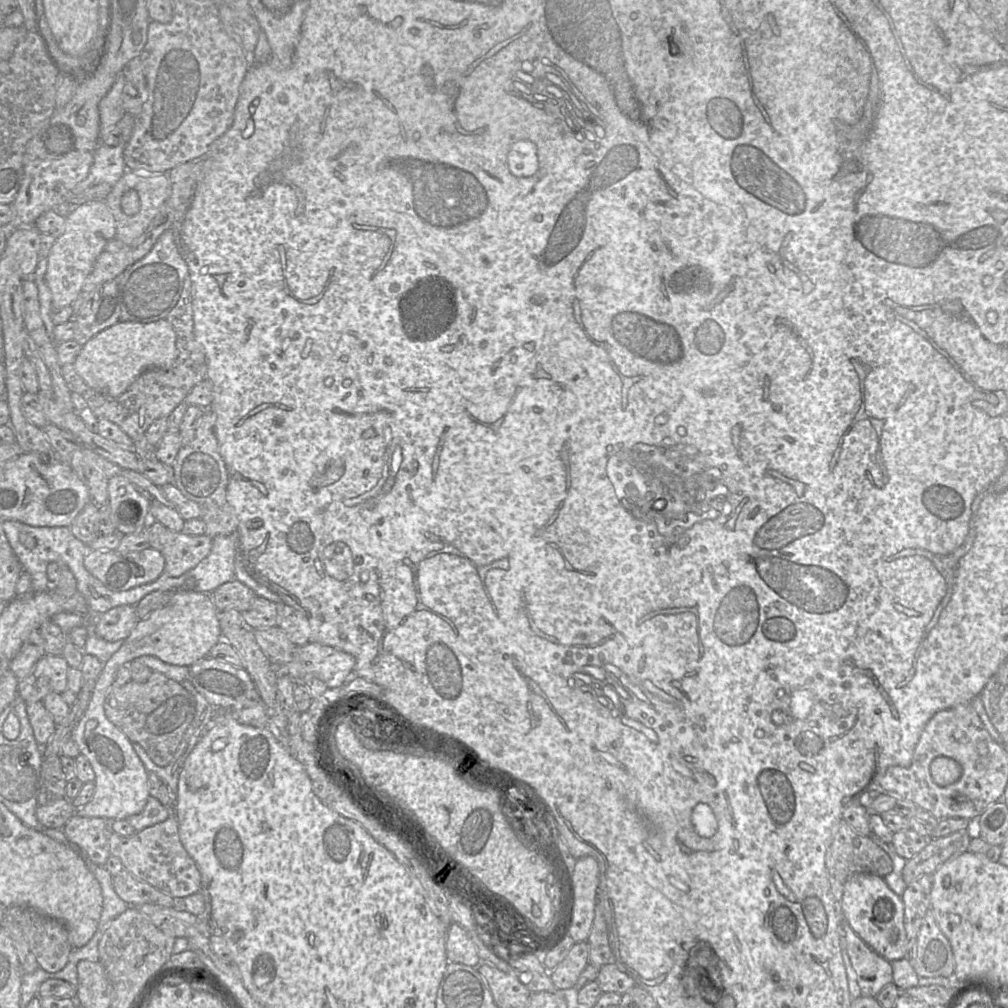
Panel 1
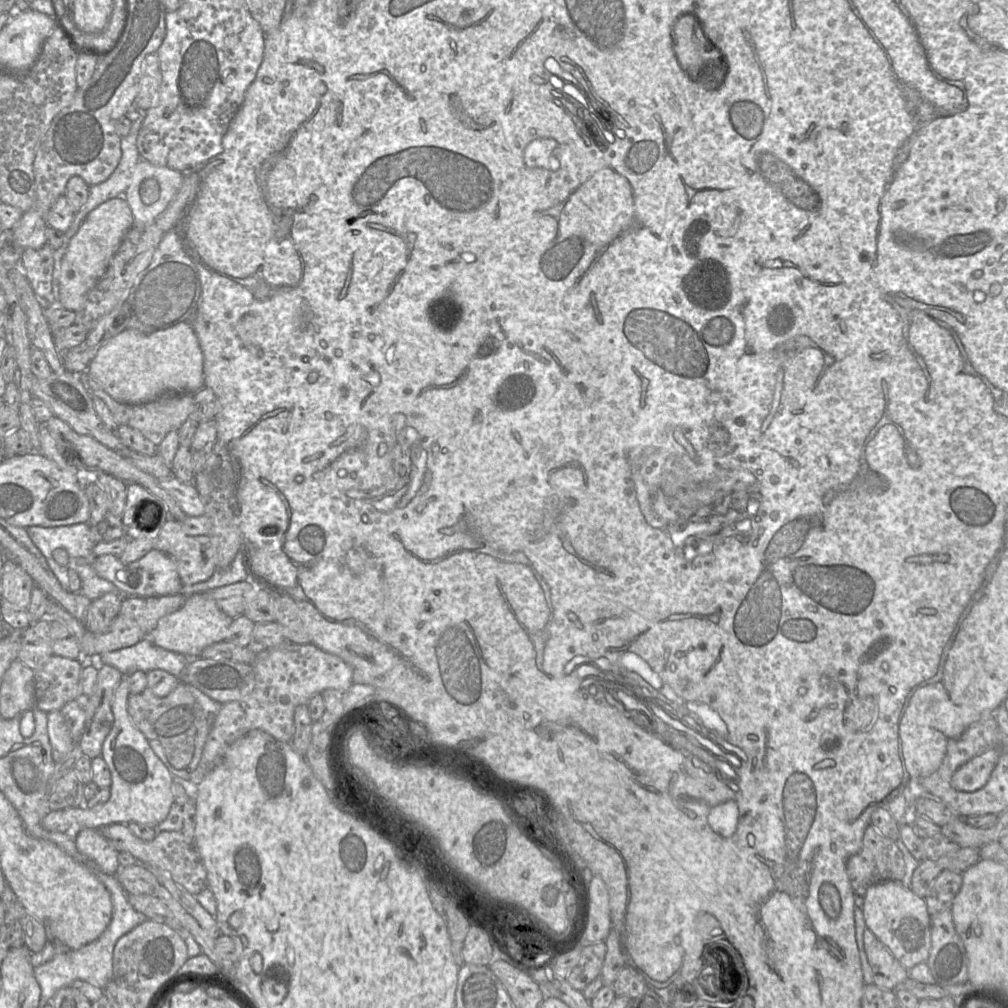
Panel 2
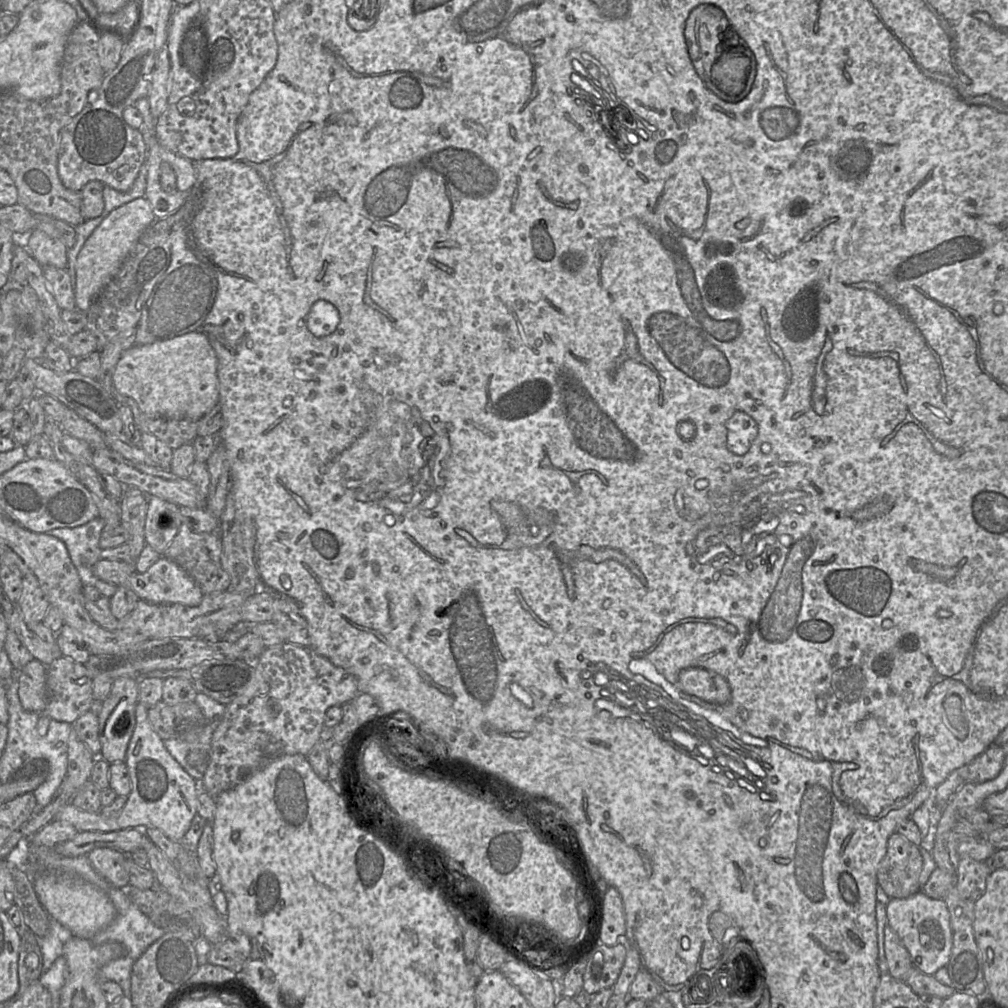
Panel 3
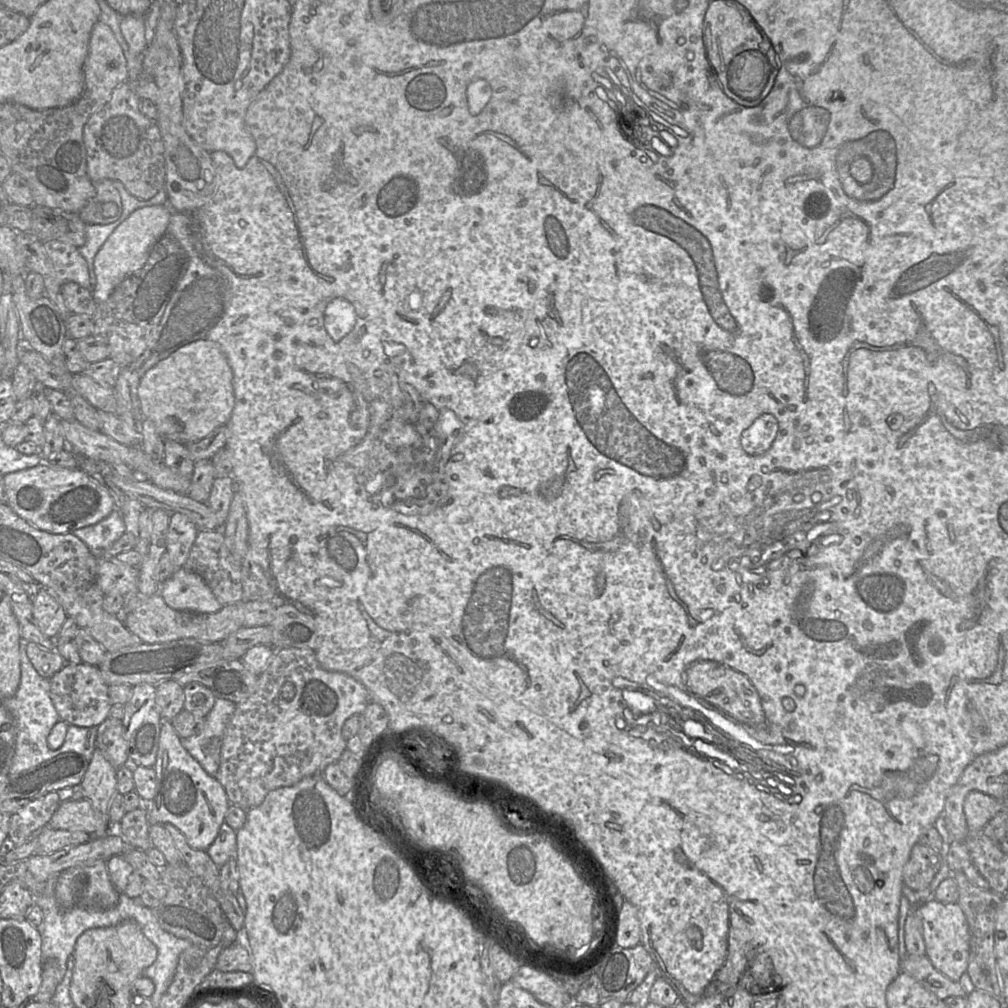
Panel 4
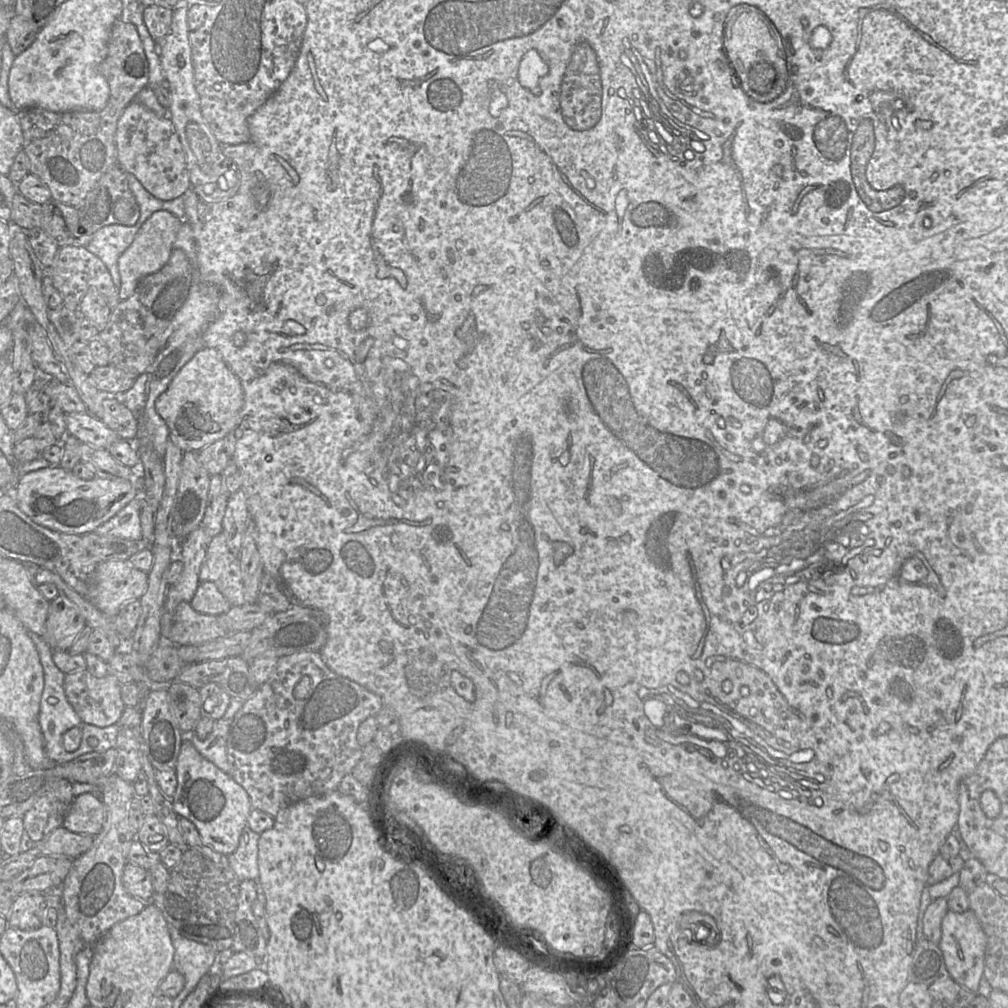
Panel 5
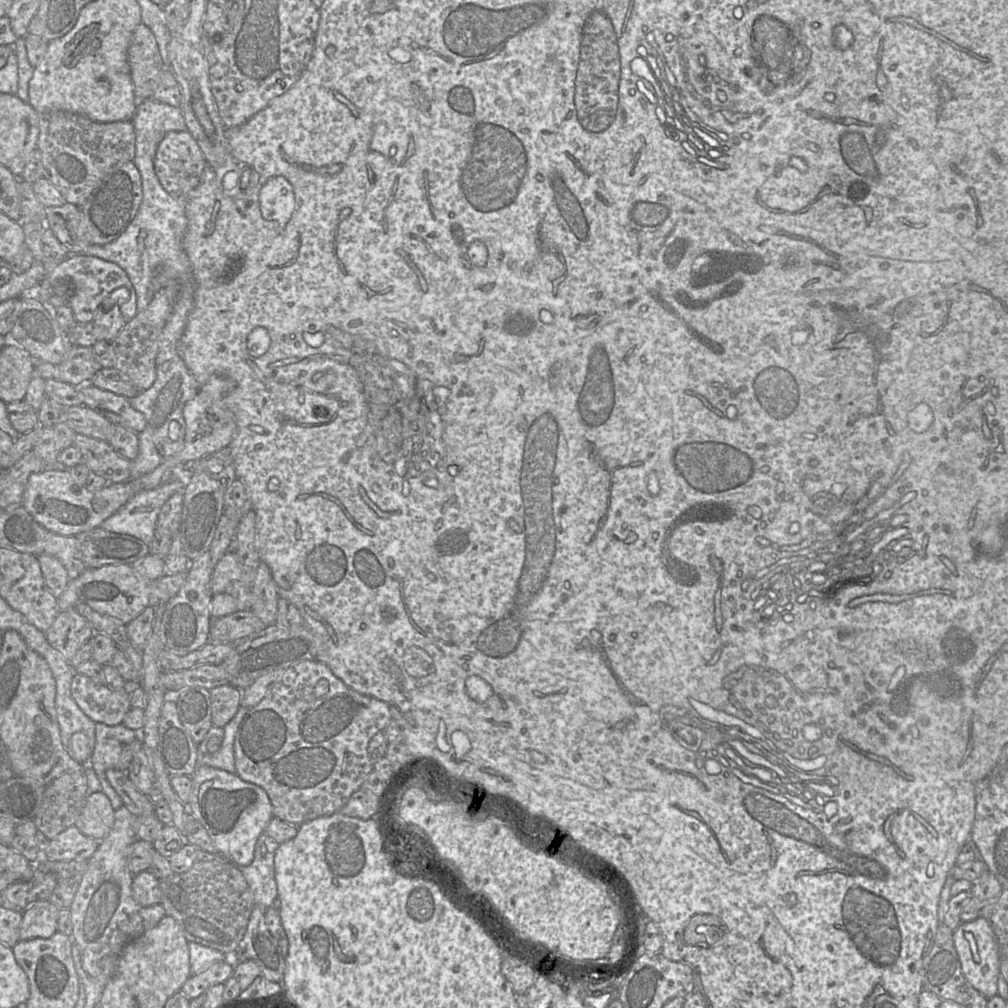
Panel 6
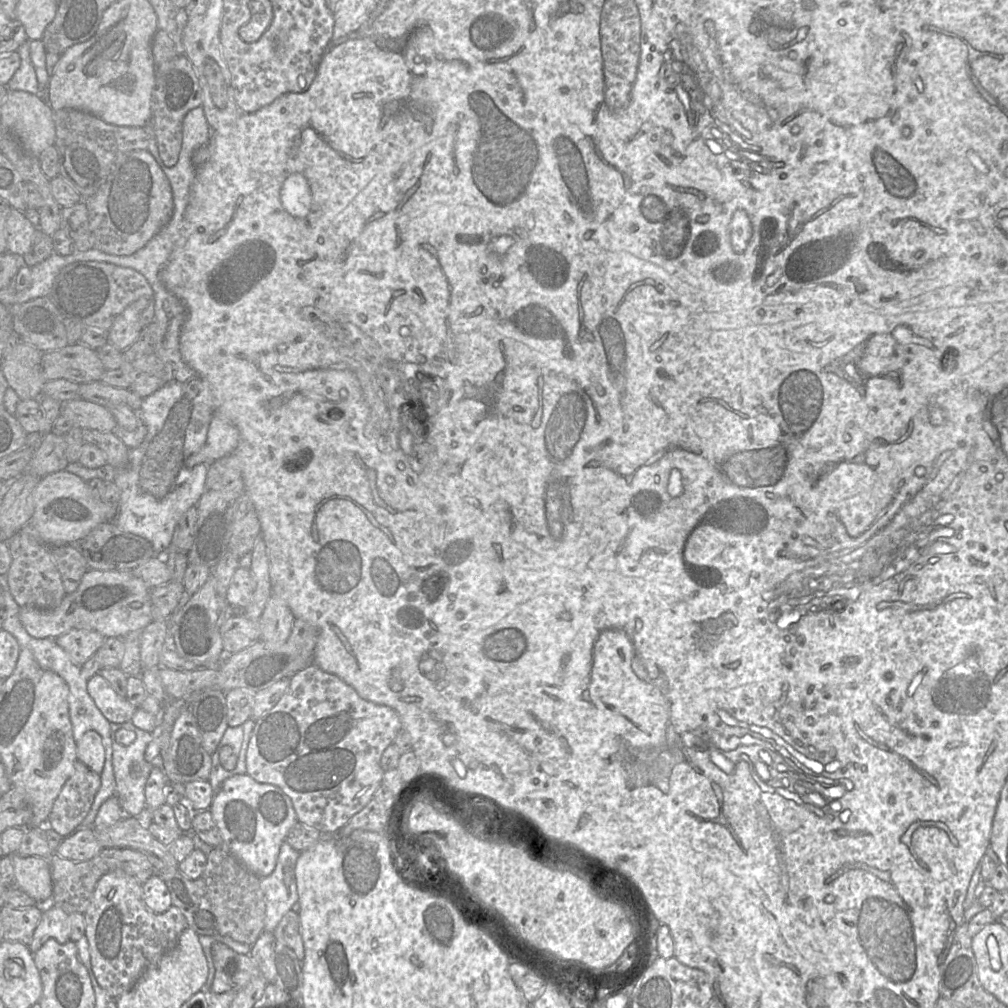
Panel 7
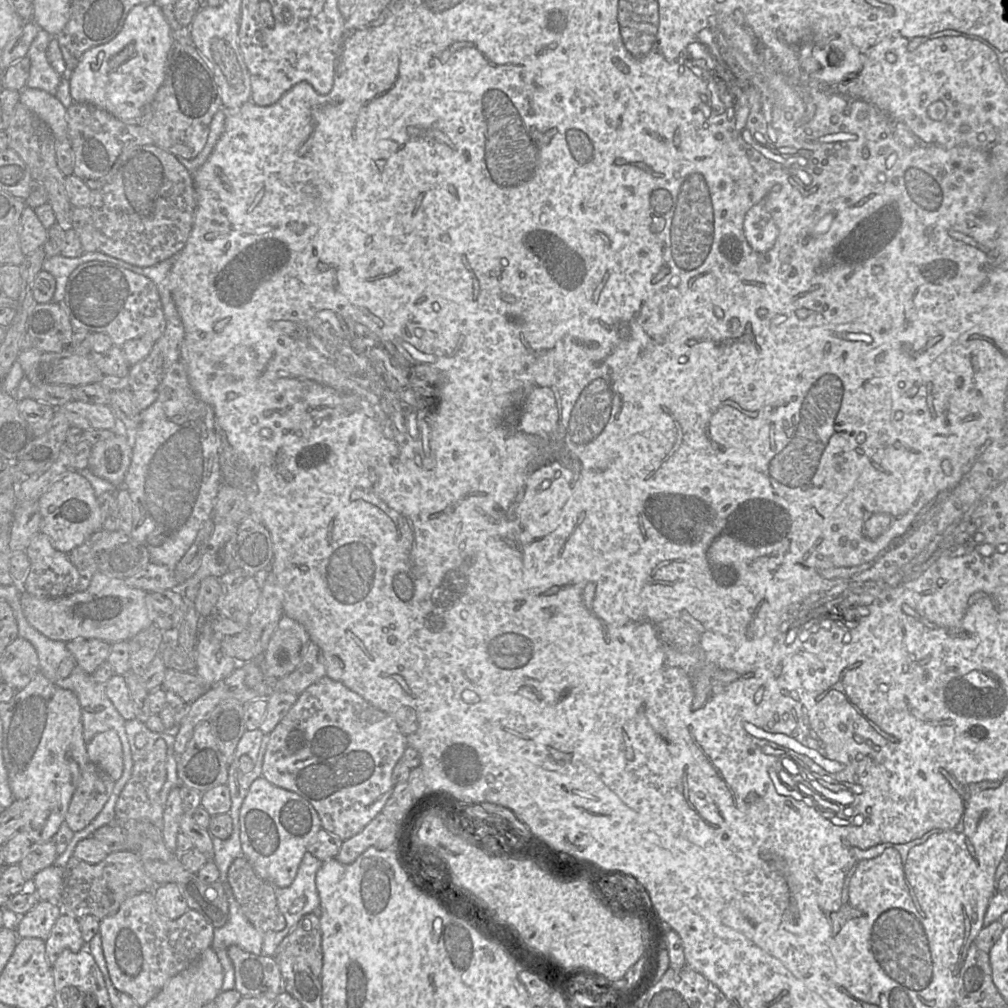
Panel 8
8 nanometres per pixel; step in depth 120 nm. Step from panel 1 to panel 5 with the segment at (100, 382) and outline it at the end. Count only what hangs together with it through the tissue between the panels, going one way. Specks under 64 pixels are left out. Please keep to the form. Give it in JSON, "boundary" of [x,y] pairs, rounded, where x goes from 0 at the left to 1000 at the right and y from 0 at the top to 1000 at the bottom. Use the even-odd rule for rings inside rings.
{"boundary":[[[206,344],[193,350],[154,398],[156,409],[168,426],[169,438],[182,448],[196,448],[223,435],[235,420],[240,403],[238,377],[217,350]]]}

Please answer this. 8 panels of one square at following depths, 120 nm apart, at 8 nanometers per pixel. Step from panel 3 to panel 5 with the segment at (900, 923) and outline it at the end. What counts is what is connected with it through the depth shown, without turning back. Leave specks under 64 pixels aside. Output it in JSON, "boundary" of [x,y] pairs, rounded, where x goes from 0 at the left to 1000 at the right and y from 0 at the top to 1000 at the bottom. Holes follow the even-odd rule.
{"boundary":[[[941,903],[934,916],[934,931],[931,938],[946,973],[957,981],[969,985],[975,970],[979,931],[966,905],[960,903],[948,906]]]}

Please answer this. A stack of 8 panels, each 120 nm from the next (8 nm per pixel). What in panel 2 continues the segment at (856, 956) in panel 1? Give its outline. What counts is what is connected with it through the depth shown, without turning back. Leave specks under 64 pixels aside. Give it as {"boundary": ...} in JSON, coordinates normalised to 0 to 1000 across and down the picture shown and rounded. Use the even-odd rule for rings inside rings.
{"boundary":[[[861,922],[856,924],[856,938],[866,963],[866,974],[872,980],[887,982],[901,968],[900,962],[881,940]]]}

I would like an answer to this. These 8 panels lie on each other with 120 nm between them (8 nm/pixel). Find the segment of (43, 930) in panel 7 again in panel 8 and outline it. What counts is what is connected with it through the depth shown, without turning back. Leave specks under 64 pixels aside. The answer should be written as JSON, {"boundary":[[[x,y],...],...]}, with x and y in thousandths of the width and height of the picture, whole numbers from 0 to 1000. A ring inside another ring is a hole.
{"boundary":[[[65,906],[59,909],[45,936],[46,949],[51,957],[62,943],[79,944],[85,938],[76,911]]]}

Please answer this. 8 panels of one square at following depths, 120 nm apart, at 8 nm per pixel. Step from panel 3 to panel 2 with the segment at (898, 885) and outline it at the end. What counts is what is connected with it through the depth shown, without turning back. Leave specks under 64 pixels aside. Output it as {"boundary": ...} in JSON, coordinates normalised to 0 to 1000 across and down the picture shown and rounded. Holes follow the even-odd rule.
{"boundary":[[[866,819],[859,822],[854,843],[841,852],[839,862],[850,891],[855,891],[866,877],[894,875],[899,867],[897,850],[890,837]]]}

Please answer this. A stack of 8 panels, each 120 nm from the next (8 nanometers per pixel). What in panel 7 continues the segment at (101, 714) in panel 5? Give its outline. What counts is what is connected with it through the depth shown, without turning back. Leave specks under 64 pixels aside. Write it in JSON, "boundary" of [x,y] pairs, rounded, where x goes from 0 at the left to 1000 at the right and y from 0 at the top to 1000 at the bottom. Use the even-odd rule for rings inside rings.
{"boundary":[[[95,669],[88,673],[86,686],[108,716],[125,717],[130,715],[136,702],[115,688],[103,672]]]}

